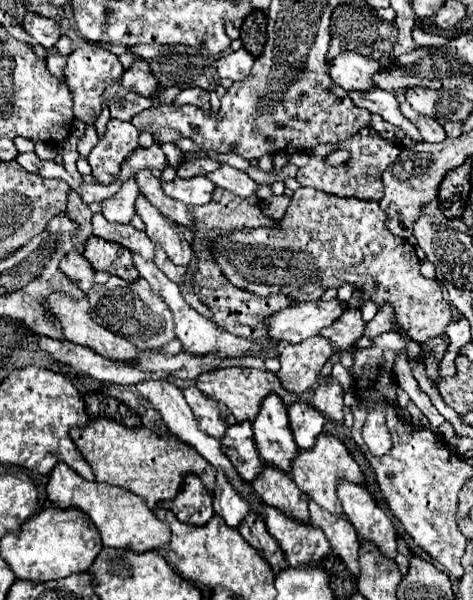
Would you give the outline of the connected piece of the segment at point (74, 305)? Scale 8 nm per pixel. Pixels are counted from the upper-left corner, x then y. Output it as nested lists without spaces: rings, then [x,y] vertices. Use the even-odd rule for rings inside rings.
[[[53,292],[47,300],[45,300],[45,306],[49,308],[51,316],[55,320],[61,322],[63,326],[63,336],[73,342],[73,344],[83,344],[83,346],[89,346],[93,348],[95,352],[99,352],[101,356],[109,358],[109,360],[125,360],[125,362],[133,362],[141,356],[141,350],[137,350],[129,340],[125,338],[119,338],[117,334],[113,334],[111,330],[107,330],[105,326],[97,324],[91,316],[91,304],[89,304],[89,298],[87,294],[83,298],[71,298],[67,296],[65,292]]]

